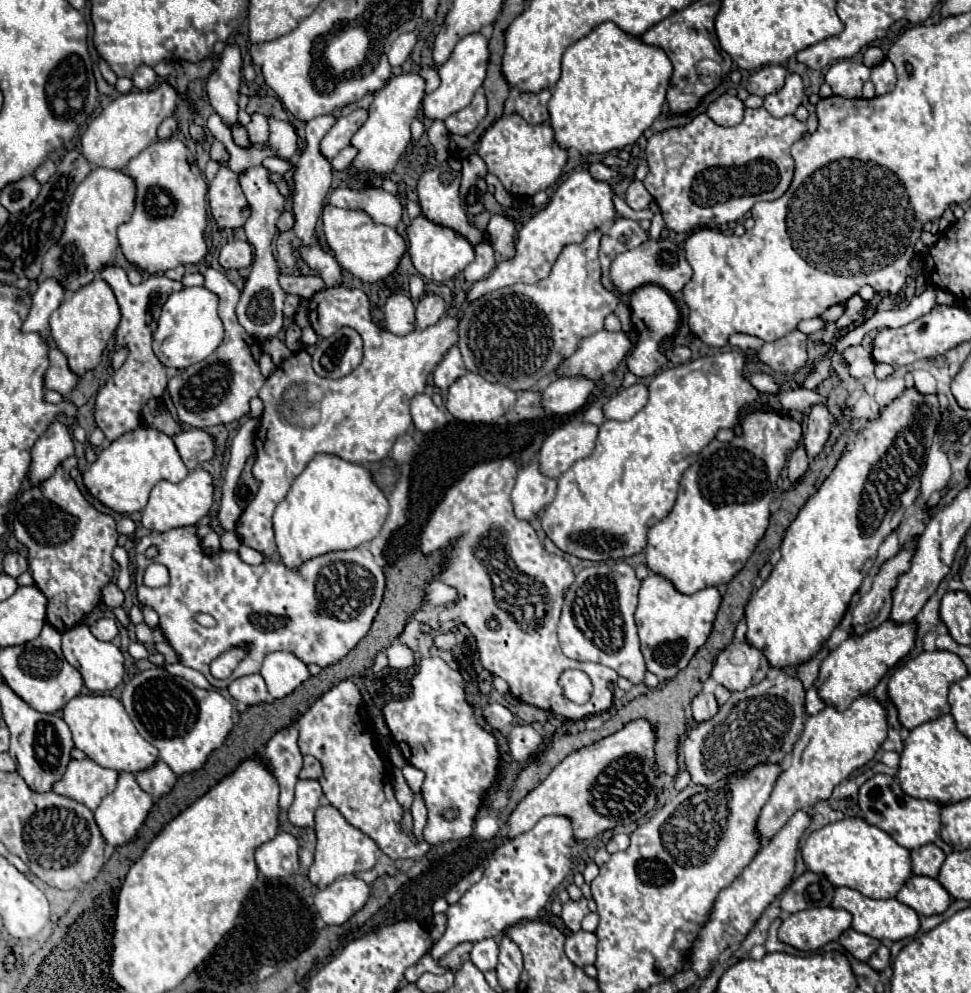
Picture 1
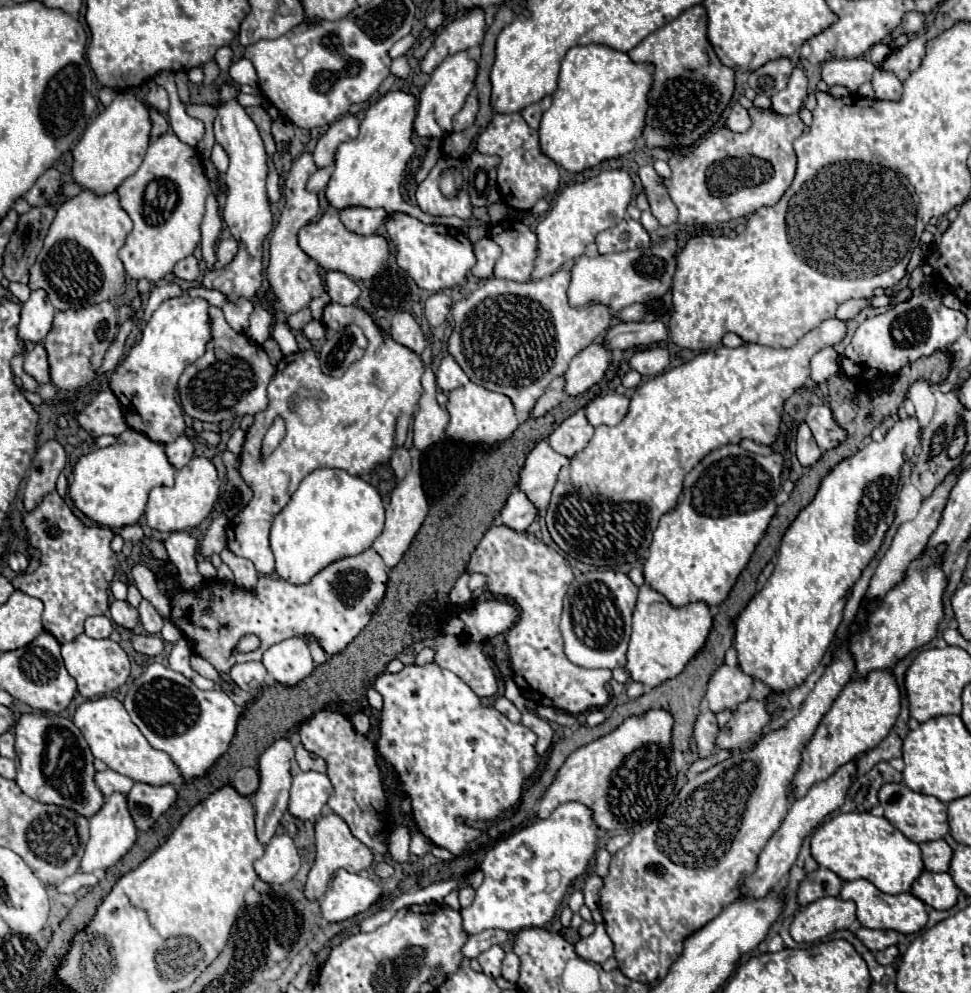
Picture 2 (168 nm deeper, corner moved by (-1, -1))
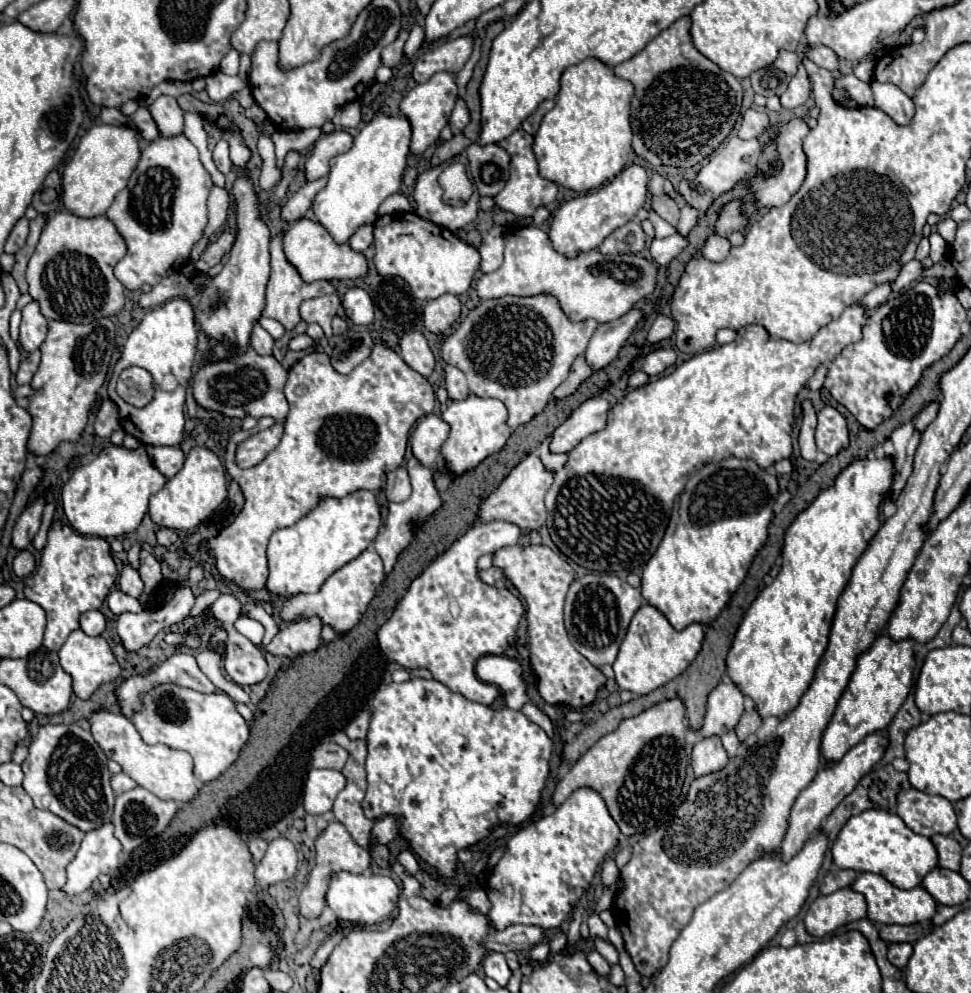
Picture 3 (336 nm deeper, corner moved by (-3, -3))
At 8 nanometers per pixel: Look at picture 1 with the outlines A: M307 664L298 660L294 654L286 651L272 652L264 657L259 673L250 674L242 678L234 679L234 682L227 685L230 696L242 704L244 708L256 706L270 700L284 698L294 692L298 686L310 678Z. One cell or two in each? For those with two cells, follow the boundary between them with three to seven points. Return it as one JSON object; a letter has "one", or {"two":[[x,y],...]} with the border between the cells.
{"A":{"two":[[259,672],[265,686],[270,699]]}}

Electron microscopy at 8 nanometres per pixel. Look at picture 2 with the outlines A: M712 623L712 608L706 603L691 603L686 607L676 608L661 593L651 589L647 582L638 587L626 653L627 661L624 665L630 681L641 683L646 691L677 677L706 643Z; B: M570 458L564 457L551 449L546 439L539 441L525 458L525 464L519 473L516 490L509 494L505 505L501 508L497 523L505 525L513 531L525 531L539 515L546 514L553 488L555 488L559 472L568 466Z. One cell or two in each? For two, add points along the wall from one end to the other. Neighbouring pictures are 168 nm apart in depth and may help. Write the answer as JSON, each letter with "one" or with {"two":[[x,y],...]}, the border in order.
{"A":"one","B":{"two":[[516,490],[520,490],[526,496],[539,514]]}}

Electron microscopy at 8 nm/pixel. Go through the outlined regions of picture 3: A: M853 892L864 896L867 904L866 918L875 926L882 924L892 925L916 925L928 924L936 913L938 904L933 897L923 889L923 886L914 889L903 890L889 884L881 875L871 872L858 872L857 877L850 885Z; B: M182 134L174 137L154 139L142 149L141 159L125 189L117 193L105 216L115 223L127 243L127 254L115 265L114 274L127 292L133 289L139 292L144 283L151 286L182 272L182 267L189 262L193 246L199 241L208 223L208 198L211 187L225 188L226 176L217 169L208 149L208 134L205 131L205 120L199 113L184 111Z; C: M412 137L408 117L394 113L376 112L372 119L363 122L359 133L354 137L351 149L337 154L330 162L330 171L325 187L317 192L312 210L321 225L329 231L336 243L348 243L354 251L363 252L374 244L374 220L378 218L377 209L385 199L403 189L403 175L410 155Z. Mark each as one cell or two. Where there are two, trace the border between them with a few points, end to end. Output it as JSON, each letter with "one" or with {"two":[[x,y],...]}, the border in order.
{"A":"one","B":{"two":[[181,134],[196,148],[199,160],[214,185]]},"C":{"two":[[373,222],[370,221],[362,224],[351,235],[348,242]]}}

